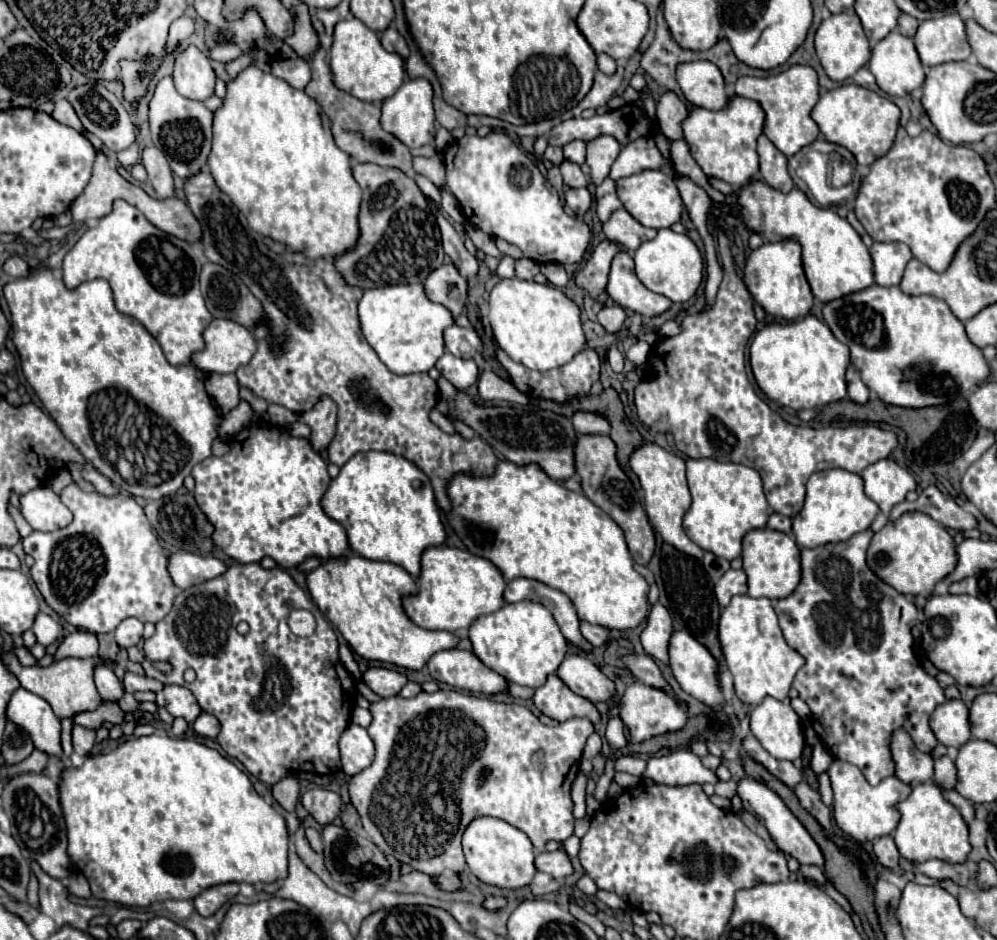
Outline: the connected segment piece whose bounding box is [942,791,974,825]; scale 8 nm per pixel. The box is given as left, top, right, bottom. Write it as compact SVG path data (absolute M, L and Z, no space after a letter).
M942 791L942 793L944 793L944 797L960 811L960 815L964 817L964 821L970 825L970 823L974 821L974 805L972 805L970 801L966 801L958 791L950 791L950 793Z

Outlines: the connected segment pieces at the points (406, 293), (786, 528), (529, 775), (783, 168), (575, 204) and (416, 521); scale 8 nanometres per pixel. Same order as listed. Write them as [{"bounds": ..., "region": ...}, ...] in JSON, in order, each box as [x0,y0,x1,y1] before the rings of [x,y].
[{"bounds":[358,283,454,375],"region":[[[422,283],[366,289],[358,303],[358,315],[366,341],[396,375],[430,371],[444,355],[444,329],[454,325],[450,309],[430,301]]]},{"bounds":[768,513,792,535],"region":[[[772,513],[768,519],[768,529],[776,529],[776,531],[792,535],[792,519],[780,513]]]},{"bounds":[350,691,594,875],"region":[[[436,691],[436,693],[418,693],[416,697],[410,699],[402,699],[402,697],[386,697],[380,699],[376,703],[370,703],[370,713],[372,713],[372,723],[368,727],[368,733],[376,745],[376,757],[372,761],[370,767],[366,767],[364,771],[360,771],[358,775],[354,775],[350,779],[350,801],[356,807],[362,827],[368,833],[368,837],[386,853],[396,857],[400,863],[408,863],[414,869],[428,873],[428,875],[438,875],[438,873],[462,873],[466,871],[466,859],[464,859],[464,851],[462,851],[462,835],[466,831],[466,827],[480,817],[498,817],[514,827],[518,827],[520,831],[524,831],[532,845],[542,851],[546,841],[554,839],[554,841],[564,841],[572,835],[574,831],[574,817],[572,817],[572,801],[570,801],[570,785],[576,779],[578,767],[580,767],[580,759],[582,759],[582,749],[586,745],[586,739],[594,733],[594,725],[586,719],[570,719],[564,721],[562,725],[544,725],[530,709],[522,707],[522,705],[514,705],[514,703],[496,703],[490,699],[482,699],[482,697],[474,697],[474,695],[464,695],[458,691]]]},{"bounds":[758,135,794,193],"region":[[[764,135],[758,139],[758,155],[760,155],[760,175],[762,179],[782,191],[782,193],[790,193],[794,189],[794,181],[788,173],[788,161],[786,155],[780,153],[770,139],[766,139]]]},{"bounds":[566,187,594,215],"region":[[[586,187],[566,191],[566,205],[578,215],[584,215],[590,209],[592,201],[594,201],[594,197],[590,195],[590,191]]]},{"bounds":[322,451,446,579],"region":[[[382,451],[356,453],[340,469],[340,475],[332,479],[326,495],[322,497],[322,507],[328,517],[338,521],[346,529],[350,549],[356,555],[370,559],[370,561],[386,561],[386,563],[400,565],[414,579],[418,577],[420,567],[422,567],[420,565],[422,553],[428,547],[446,543],[446,529],[440,519],[440,509],[438,509],[430,479],[412,461],[406,461],[404,457],[398,457],[392,453],[382,453]]]}]

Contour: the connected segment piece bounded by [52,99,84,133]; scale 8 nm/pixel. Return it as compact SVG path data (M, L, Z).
M58 99L58 101L56 101L56 107L54 107L52 117L54 117L58 123L68 125L68 127L72 127L72 129L84 133L84 127L82 127L82 123L80 123L80 119L78 119L74 107L72 107L66 99Z

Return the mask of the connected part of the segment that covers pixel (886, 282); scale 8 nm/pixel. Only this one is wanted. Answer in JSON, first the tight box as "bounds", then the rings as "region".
{"bounds":[870,243,912,287],"region":[[[874,243],[870,255],[874,261],[874,281],[882,287],[898,285],[912,259],[912,251],[904,243]]]}

